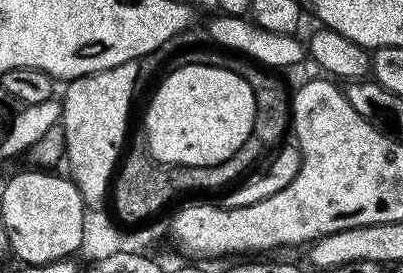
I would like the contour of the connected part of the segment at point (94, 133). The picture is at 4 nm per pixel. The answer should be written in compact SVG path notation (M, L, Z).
M137 61L119 63L107 71L75 77L64 86L60 124L65 132L68 176L76 185L86 210L101 209L110 200L113 178L122 160L121 144L129 125L129 104L137 85Z

